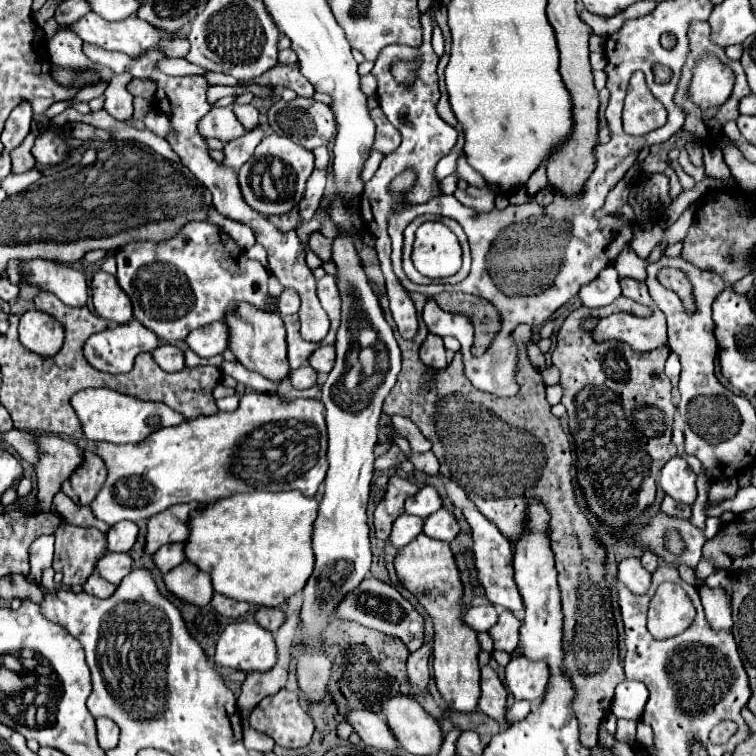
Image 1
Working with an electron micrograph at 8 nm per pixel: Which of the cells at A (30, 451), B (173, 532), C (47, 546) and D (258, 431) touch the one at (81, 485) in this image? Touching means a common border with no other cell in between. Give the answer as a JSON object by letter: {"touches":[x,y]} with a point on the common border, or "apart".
{"A":"apart","B":"apart","C":"apart","D":{"touches":[104,478]}}

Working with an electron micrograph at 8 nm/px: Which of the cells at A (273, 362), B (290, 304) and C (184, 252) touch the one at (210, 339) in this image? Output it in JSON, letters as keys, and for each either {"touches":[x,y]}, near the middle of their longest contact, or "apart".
{"A":{"touches":[230,333]},"B":"apart","C":{"touches":[203,326]}}

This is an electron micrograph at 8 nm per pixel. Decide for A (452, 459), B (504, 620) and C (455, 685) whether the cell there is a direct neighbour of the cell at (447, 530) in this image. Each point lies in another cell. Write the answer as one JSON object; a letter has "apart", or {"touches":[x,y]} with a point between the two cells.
{"A":"apart","B":"apart","C":{"touches":[435,538]}}

